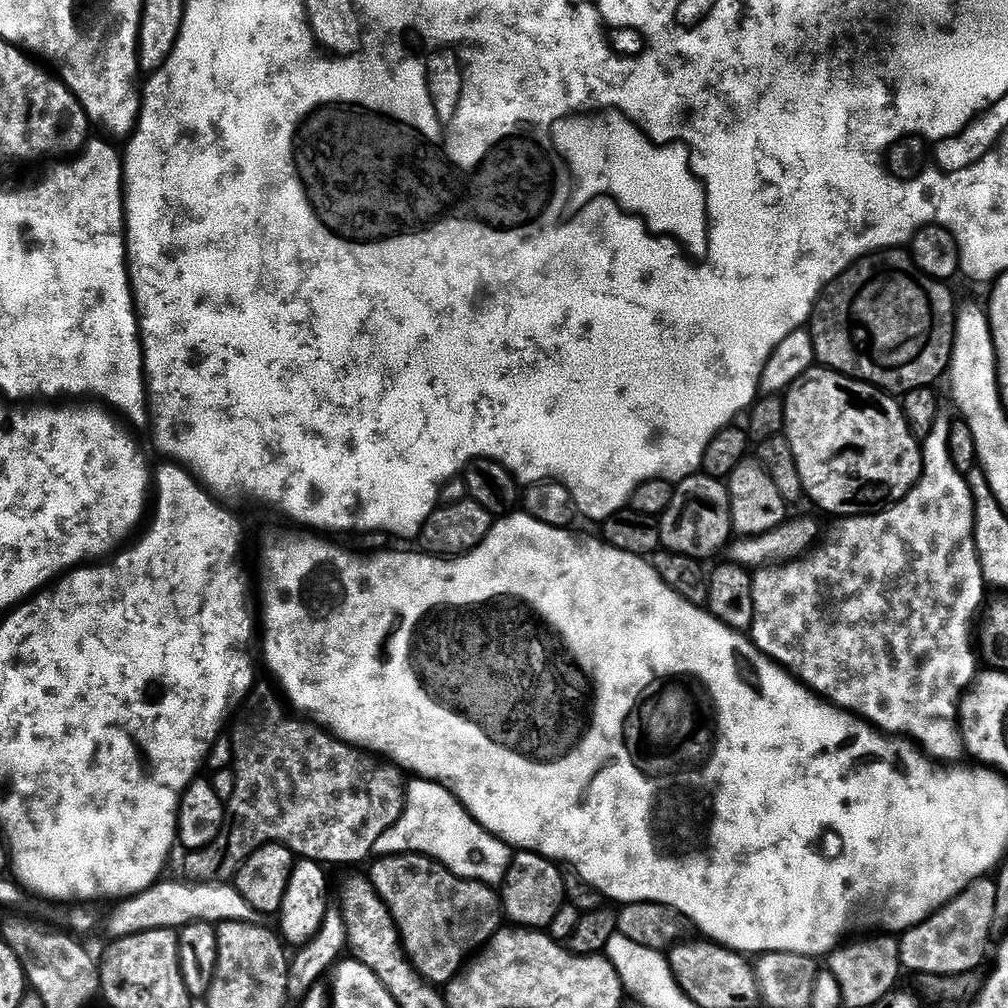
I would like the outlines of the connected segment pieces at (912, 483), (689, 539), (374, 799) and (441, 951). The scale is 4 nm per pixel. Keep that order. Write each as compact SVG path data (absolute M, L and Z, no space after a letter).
M814 366L788 389L785 404L783 435L788 437L794 458L798 458L805 497L812 499L822 511L839 518L874 516L907 498L923 476L921 441L912 433L901 401L884 389L844 376L832 368Z
M707 474L688 476L675 485L674 502L659 517L661 545L674 554L686 554L701 562L729 547L733 539L732 499L725 481L716 480Z
M272 692L254 693L249 698L248 709L241 714L240 721L232 729L230 728L230 735L234 742L234 771L236 774L234 798L230 798L226 802L226 819L222 834L218 834L218 838L214 838L214 842L210 846L206 846L197 852L188 852L185 855L184 868L188 871L186 876L189 881L201 884L222 884L235 881L238 870L246 862L246 858L250 858L250 854L254 854L259 848L267 844L284 844L297 857L305 860L317 860L319 864L325 866L331 866L331 864L360 864L364 859L367 861L373 855L374 842L378 842L378 838L382 838L382 834L386 834L386 830L390 830L390 826L394 826L394 822L398 822L398 818L404 813L406 779L404 780L405 773L398 765L363 748L358 748L355 744L348 744L340 736L325 730L319 723L309 722L304 718L295 720L288 713L288 710L290 711L289 705L279 695L277 696Z
M404 852L400 856L381 856L373 859L371 864L372 885L376 887L376 893L388 907L396 928L400 931L404 955L416 968L417 974L433 986L447 986L455 976L459 976L469 963L470 957L479 953L480 949L501 931L503 924L500 923L505 923L502 896L493 885L477 880L464 880L461 876L449 872L445 864L439 864L429 856Z

